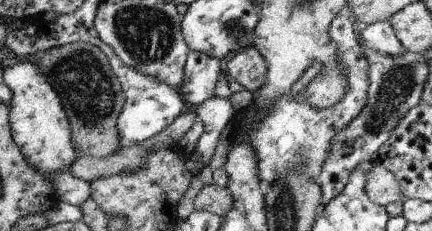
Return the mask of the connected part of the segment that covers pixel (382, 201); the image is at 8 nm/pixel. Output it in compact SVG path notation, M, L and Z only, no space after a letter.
M378 162L373 163L368 173L366 191L372 201L384 207L388 203L405 200L394 175Z

